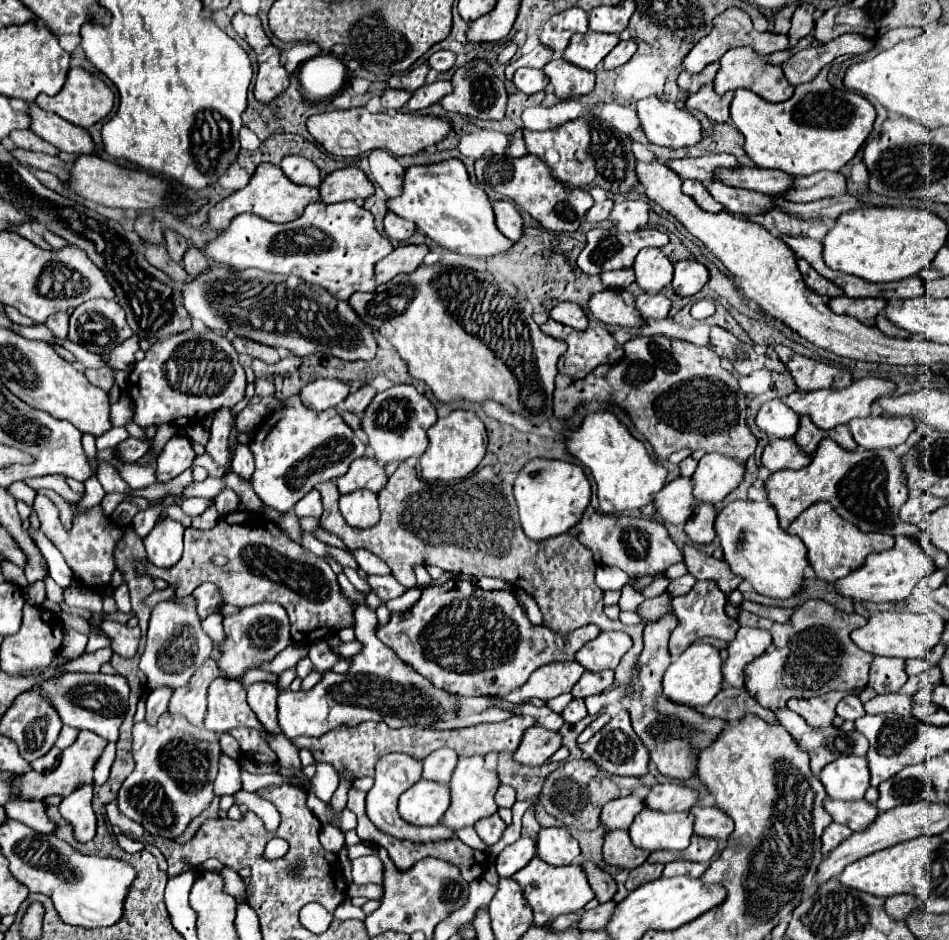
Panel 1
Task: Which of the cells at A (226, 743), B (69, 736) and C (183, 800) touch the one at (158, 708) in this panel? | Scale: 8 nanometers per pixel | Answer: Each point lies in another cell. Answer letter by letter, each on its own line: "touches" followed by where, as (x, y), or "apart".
A: apart
B: apart
C: touches (157, 720)

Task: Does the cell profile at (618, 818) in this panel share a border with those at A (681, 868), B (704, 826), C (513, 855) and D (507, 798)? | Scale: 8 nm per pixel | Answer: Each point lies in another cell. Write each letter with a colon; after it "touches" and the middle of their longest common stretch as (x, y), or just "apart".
A: apart
B: apart
C: apart
D: apart

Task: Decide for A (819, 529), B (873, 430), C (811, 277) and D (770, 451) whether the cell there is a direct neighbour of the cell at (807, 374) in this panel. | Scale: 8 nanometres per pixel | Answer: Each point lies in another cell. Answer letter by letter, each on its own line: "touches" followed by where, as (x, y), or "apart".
A: apart
B: apart
C: apart
D: apart

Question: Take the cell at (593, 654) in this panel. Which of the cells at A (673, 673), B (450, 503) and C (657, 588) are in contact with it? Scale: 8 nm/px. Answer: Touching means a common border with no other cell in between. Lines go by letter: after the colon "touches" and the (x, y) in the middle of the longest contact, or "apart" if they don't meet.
A: apart
B: touches (628, 636)
C: apart

